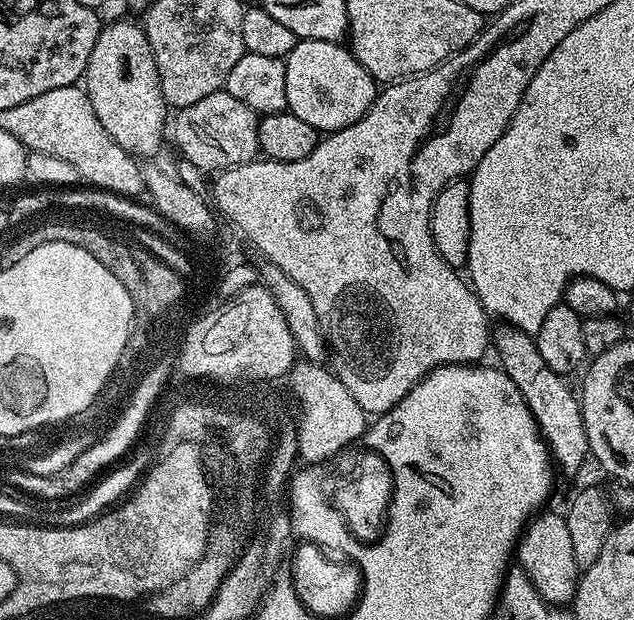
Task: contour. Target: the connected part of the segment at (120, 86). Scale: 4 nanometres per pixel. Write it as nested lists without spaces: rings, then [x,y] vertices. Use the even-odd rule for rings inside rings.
[[[118,19],[115,23],[107,22],[103,26],[86,62],[84,86],[90,95],[92,109],[96,109],[96,117],[100,117],[100,125],[108,129],[108,137],[112,137],[116,145],[120,145],[135,157],[154,155],[161,149],[162,134],[165,131],[167,134],[168,131],[168,106],[161,89],[161,79],[157,73],[156,61],[153,59],[152,47],[141,22],[129,23],[126,19]]]

